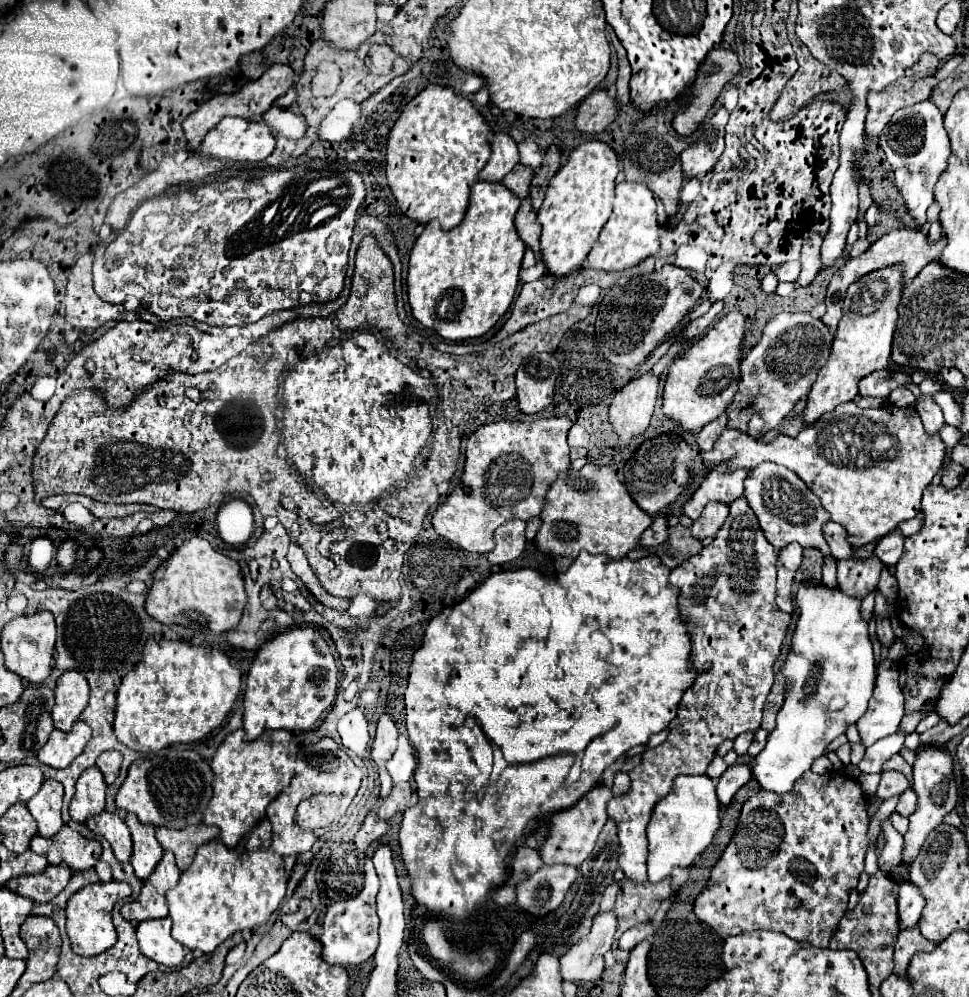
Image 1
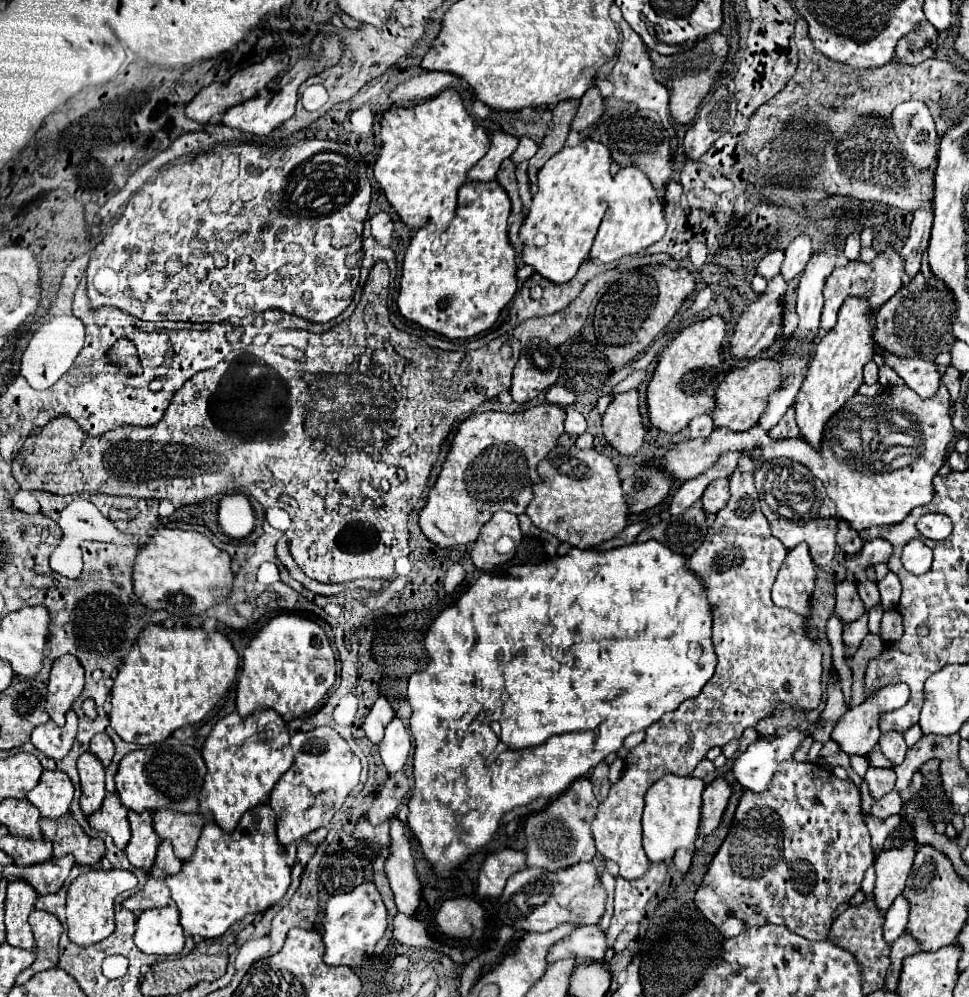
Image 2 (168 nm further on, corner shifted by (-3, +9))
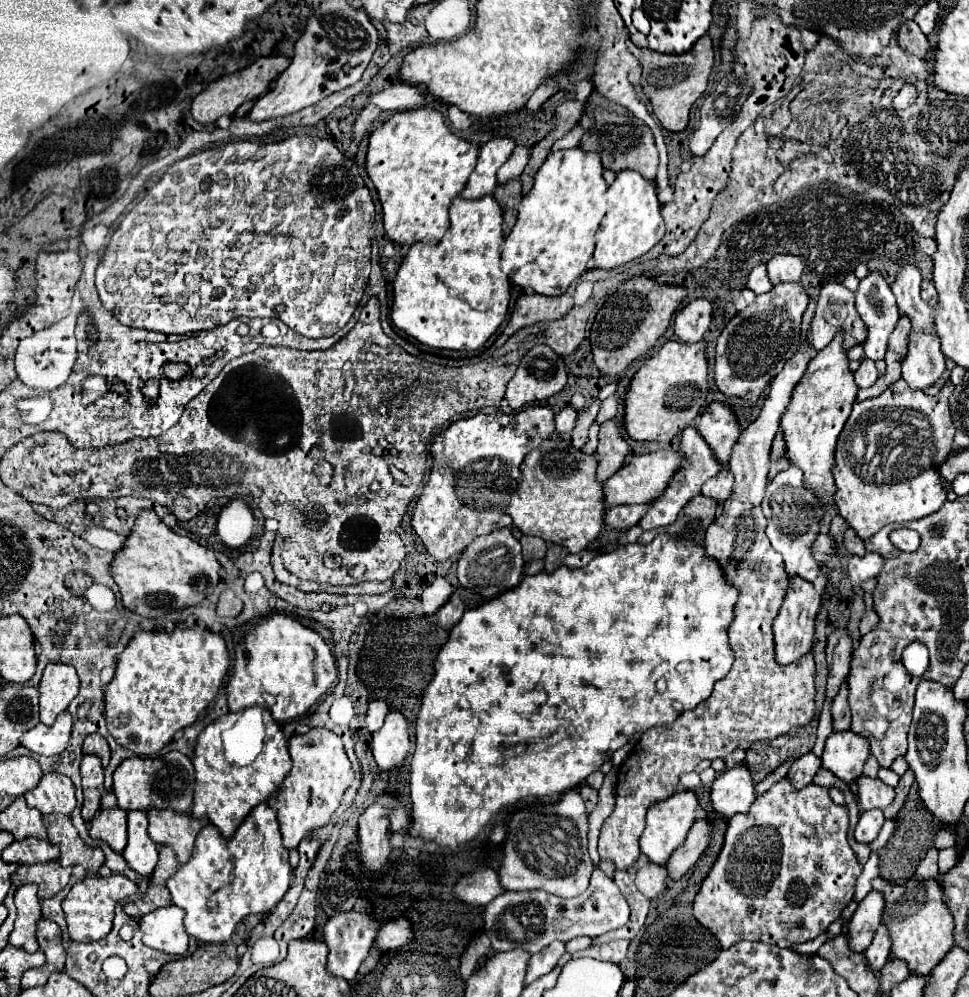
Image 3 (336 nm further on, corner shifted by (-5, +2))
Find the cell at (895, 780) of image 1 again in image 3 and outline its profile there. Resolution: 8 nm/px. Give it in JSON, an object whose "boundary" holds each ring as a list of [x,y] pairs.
{"boundary":[[[861,776],[857,780],[859,790],[857,790],[857,798],[863,810],[873,810],[873,808],[887,808],[893,798],[895,798],[895,788],[887,786],[885,782],[881,782],[879,778],[869,778],[869,776]]]}

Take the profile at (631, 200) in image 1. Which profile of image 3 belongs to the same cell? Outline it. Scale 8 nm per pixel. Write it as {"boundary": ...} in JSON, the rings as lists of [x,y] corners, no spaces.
{"boundary":[[[621,170],[615,182],[610,186],[607,185],[605,218],[601,220],[595,236],[597,248],[593,260],[595,260],[595,268],[603,268],[603,270],[611,270],[621,264],[627,264],[649,252],[653,246],[657,246],[665,236],[665,222],[661,216],[661,204],[657,200],[655,184],[647,182],[635,170]]]}

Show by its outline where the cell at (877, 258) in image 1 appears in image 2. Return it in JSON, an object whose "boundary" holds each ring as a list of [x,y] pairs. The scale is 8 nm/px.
{"boundary":[[[887,247],[881,255],[877,255],[875,265],[863,265],[863,261],[855,261],[855,263],[847,263],[843,267],[833,269],[833,273],[827,277],[825,281],[825,289],[823,289],[823,313],[821,313],[821,329],[823,331],[831,331],[835,321],[837,321],[837,311],[843,305],[843,301],[847,297],[863,297],[869,301],[867,309],[871,313],[875,313],[889,297],[893,297],[897,293],[897,289],[903,285],[903,257],[899,257],[893,247]]]}

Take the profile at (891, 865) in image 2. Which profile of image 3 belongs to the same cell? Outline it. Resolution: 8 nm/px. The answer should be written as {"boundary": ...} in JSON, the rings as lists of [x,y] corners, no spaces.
{"boundary":[[[871,890],[869,896],[865,896],[859,902],[859,908],[855,910],[847,926],[849,946],[853,948],[853,952],[863,952],[871,944],[873,932],[881,924],[883,910],[885,910],[885,896],[881,896],[881,892],[877,890]]]}

